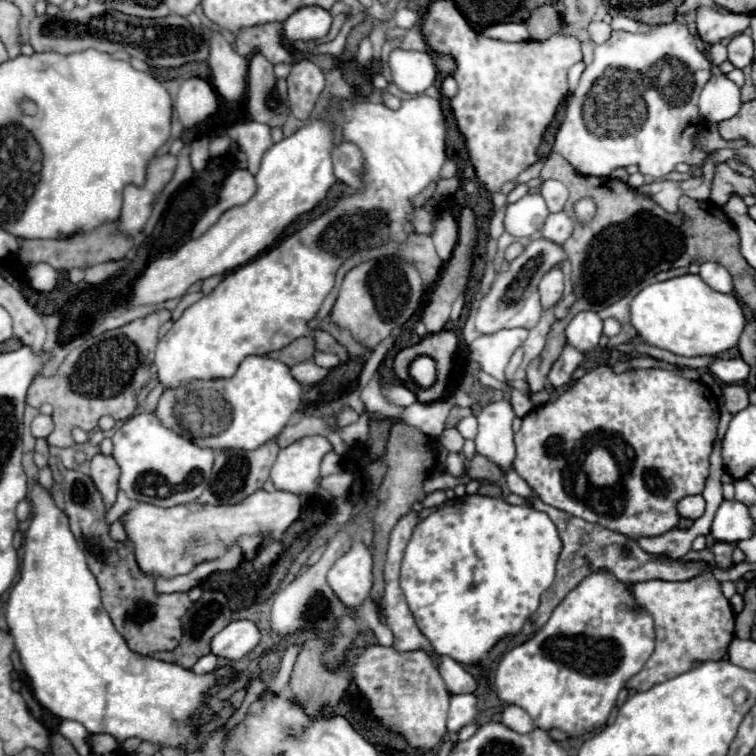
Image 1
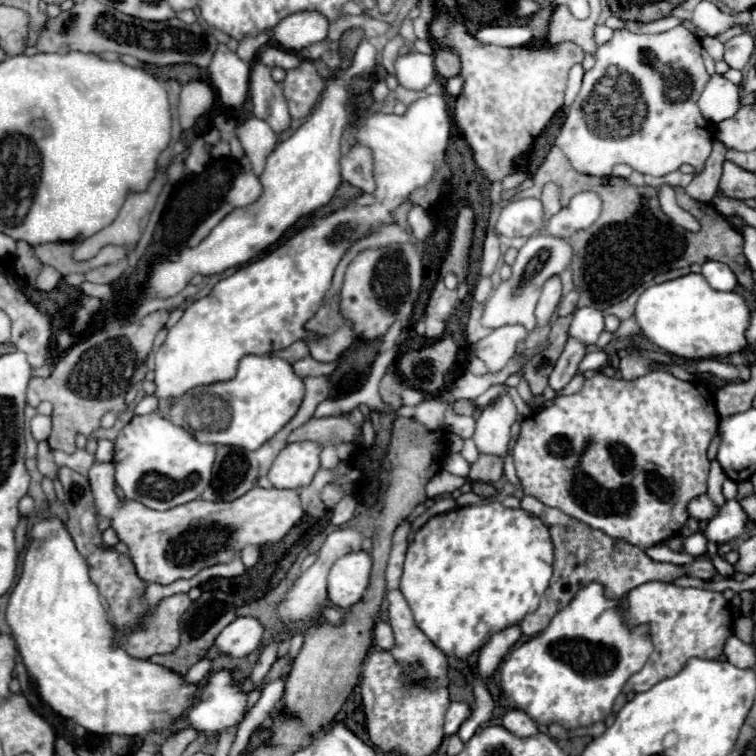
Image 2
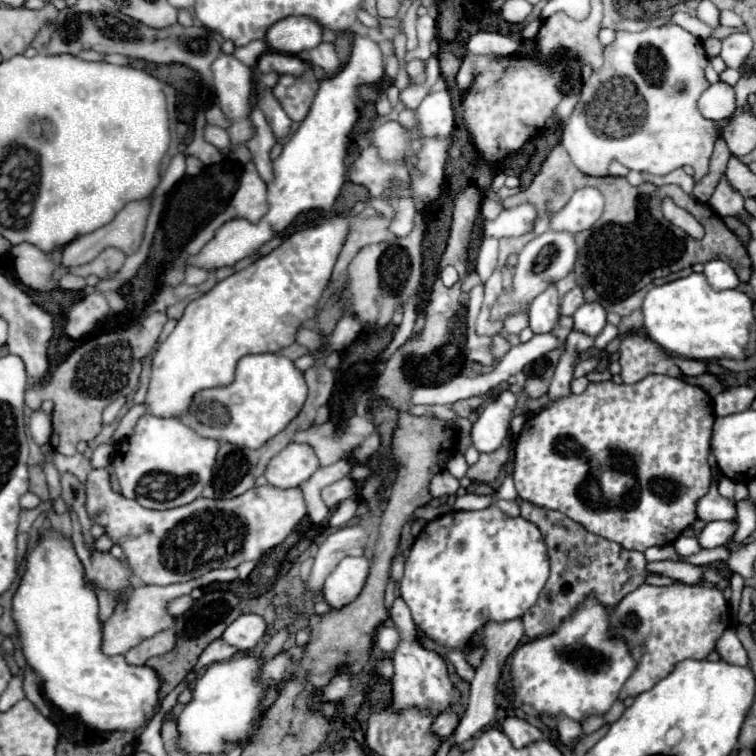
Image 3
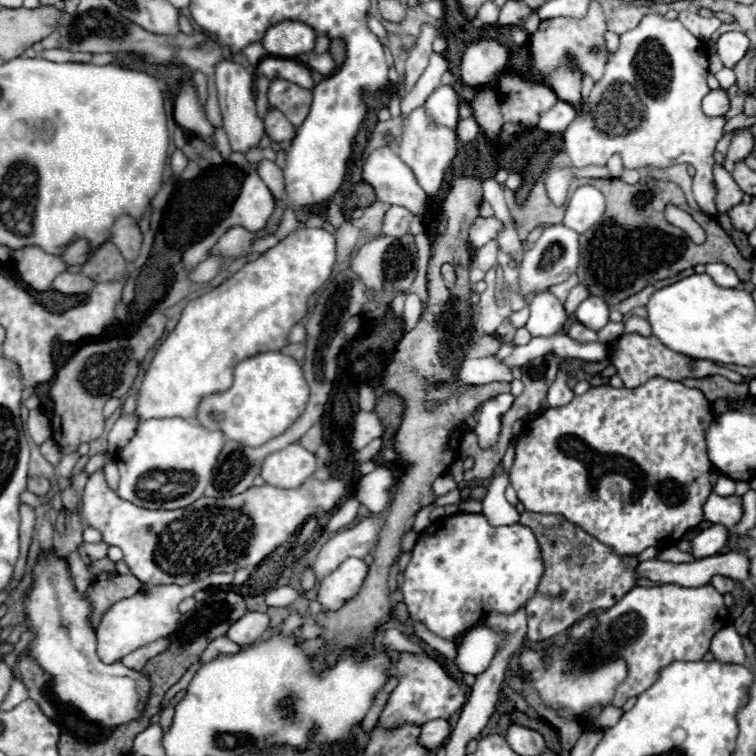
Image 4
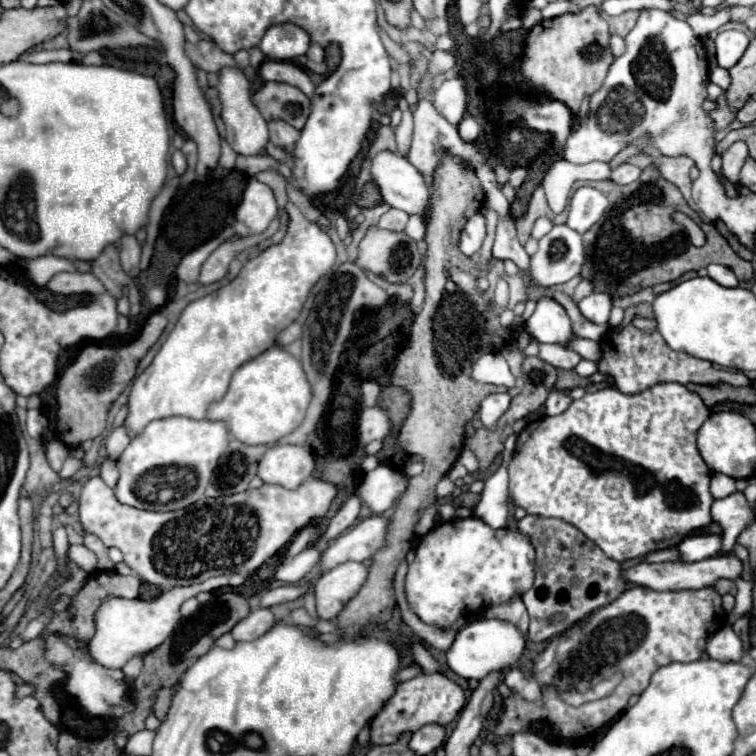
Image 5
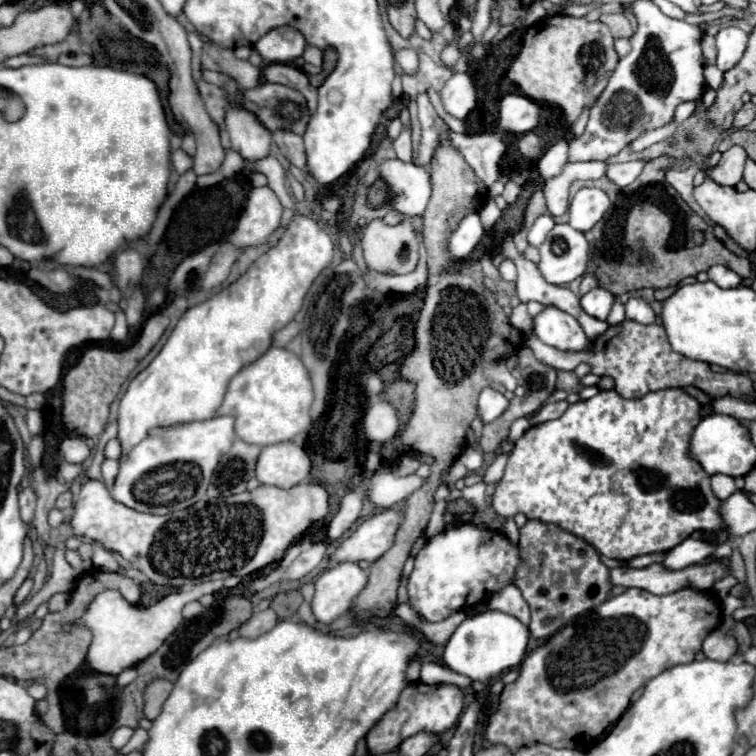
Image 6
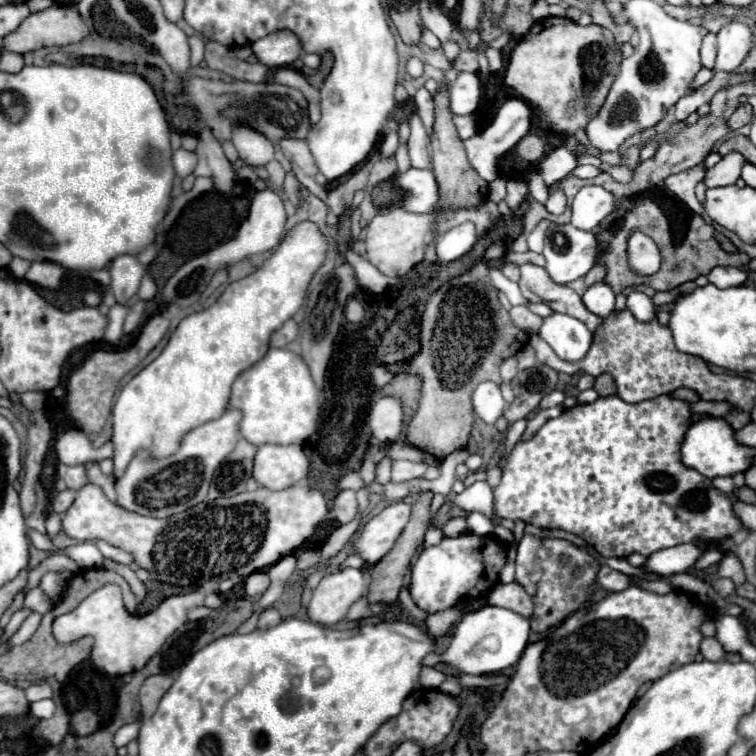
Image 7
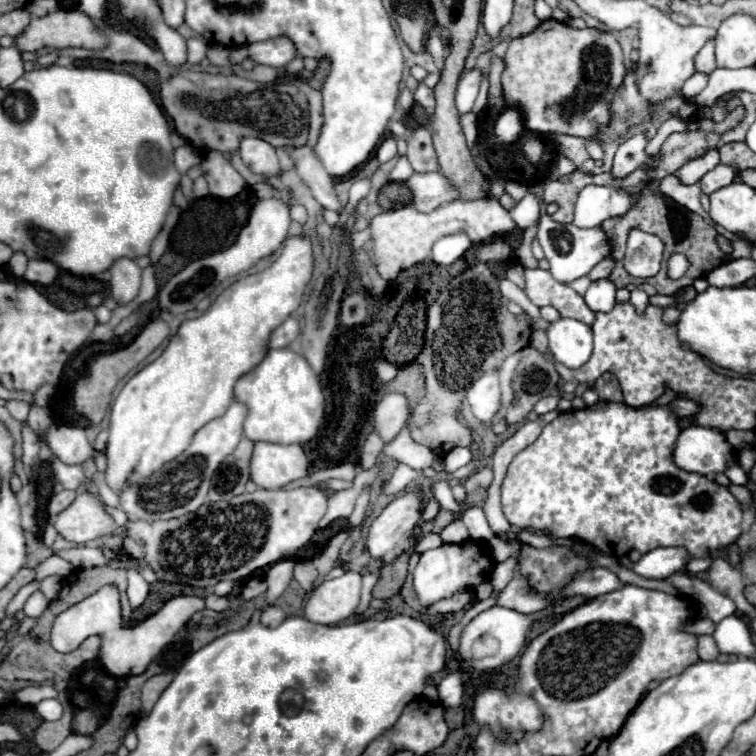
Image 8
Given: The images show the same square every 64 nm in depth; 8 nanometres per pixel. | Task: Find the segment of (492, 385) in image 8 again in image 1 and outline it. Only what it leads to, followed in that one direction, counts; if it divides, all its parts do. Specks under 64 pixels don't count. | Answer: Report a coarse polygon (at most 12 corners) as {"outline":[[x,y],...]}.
{"outline":[[486,404],[476,452],[504,472],[514,466],[514,410]]}

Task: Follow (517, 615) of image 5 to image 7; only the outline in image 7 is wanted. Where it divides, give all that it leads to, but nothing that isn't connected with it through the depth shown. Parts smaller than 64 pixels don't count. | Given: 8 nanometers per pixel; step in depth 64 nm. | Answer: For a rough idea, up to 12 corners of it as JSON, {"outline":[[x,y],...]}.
{"outline":[[518,582],[496,584],[486,602],[532,616],[532,598]]}

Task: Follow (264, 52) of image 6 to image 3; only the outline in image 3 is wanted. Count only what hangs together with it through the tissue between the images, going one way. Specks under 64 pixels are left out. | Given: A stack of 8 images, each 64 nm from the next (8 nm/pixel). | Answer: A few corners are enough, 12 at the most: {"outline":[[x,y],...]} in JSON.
{"outline":[[288,16],[268,30],[276,52],[300,54],[322,42],[322,26]]}

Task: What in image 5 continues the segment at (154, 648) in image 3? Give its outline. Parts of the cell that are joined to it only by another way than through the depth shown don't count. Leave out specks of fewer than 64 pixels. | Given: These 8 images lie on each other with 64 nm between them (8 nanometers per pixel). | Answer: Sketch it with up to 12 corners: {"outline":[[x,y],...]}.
{"outline":[[132,656],[124,664],[124,672],[132,678],[142,670],[144,656]]}

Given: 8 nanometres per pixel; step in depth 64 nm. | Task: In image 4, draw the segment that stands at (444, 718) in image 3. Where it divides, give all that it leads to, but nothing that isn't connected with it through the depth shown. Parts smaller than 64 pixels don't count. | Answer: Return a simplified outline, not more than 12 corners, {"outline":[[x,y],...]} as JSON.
{"outline":[[430,720],[422,726],[420,742],[436,750],[450,734],[448,720]]}

